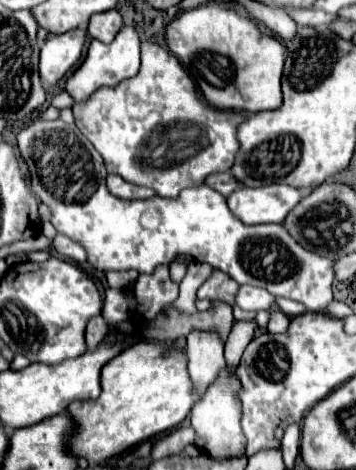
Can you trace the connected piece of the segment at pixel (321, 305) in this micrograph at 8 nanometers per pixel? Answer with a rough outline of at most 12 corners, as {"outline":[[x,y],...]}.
{"outline":[[59,119],[17,133],[35,197],[99,271],[177,255],[327,311],[333,261],[211,187],[125,201]]}

